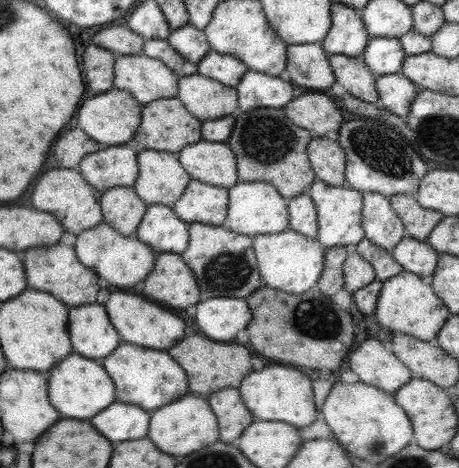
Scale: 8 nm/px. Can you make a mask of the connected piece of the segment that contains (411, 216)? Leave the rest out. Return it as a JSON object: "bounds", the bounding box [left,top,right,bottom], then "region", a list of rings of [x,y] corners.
{"bounds":[388,193,443,241],"region":[[[408,193],[388,196],[392,210],[398,215],[405,228],[406,236],[425,241],[430,231],[442,220],[443,214],[420,206]]]}

